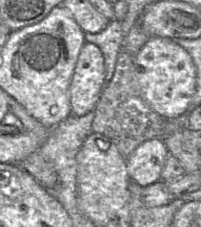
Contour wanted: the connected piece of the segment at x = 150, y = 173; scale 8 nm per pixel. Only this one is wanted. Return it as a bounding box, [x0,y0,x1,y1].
[127,137,168,187]

